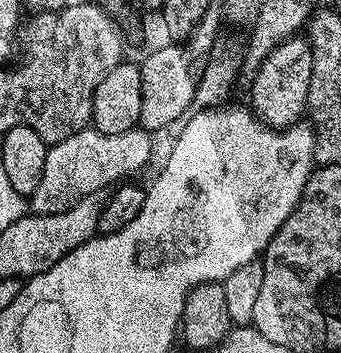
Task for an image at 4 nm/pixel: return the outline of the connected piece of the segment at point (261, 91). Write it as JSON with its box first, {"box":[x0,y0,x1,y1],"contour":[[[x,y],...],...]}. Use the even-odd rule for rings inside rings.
{"box":[249,34,312,130],"contour":[[[295,34],[285,40],[253,73],[250,84],[249,107],[255,116],[269,128],[279,130],[289,128],[291,124],[303,119],[310,102],[310,83],[312,82],[312,50],[309,39]]]}

